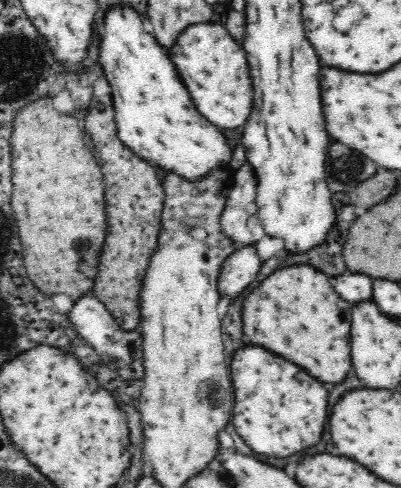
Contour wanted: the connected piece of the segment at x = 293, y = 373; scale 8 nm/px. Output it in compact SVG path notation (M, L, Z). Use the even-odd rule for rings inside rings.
M242 348L234 354L232 360L232 382L236 394L236 402L232 408L232 426L250 450L254 450L256 454L264 454L266 458L288 458L320 444L324 424L328 420L328 392L302 368L262 348Z

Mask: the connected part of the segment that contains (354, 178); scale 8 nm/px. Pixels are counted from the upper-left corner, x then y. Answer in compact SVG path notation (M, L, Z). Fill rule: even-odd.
M340 142L329 145L325 175L328 188L333 192L352 192L358 184L372 178L378 172L378 166L362 156L358 150L352 150Z

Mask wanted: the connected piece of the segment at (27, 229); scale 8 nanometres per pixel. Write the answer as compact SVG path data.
M40 98L38 102L32 102L30 106L26 106L14 122L14 134L12 134L12 160L14 160L14 152L16 152L16 160L12 162L16 166L16 174L14 174L14 184L16 190L12 192L12 208L14 208L14 216L18 222L18 230L20 230L20 240L22 240L22 248L24 248L24 268L30 276L30 280L36 284L36 288L42 294L48 297L57 295L66 295L71 299L72 304L78 302L82 296L92 293L95 278L98 272L98 264L100 262L100 250L106 238L106 214L104 214L105 200L105 178L98 162L94 160L94 156L90 154L90 150L86 148L84 142L84 130L78 126L78 121L72 117L70 113L60 113L53 107L53 100L48 98Z

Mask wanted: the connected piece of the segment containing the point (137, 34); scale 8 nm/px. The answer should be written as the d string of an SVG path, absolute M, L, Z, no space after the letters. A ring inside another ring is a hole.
M115 7L106 15L104 26L106 32L99 49L98 62L111 86L117 134L124 146L128 146L138 158L150 163L159 173L162 170L164 174L176 174L184 182L200 182L213 171L228 168L233 154L228 135L198 114L176 66L156 39L146 33L140 15L128 7Z

